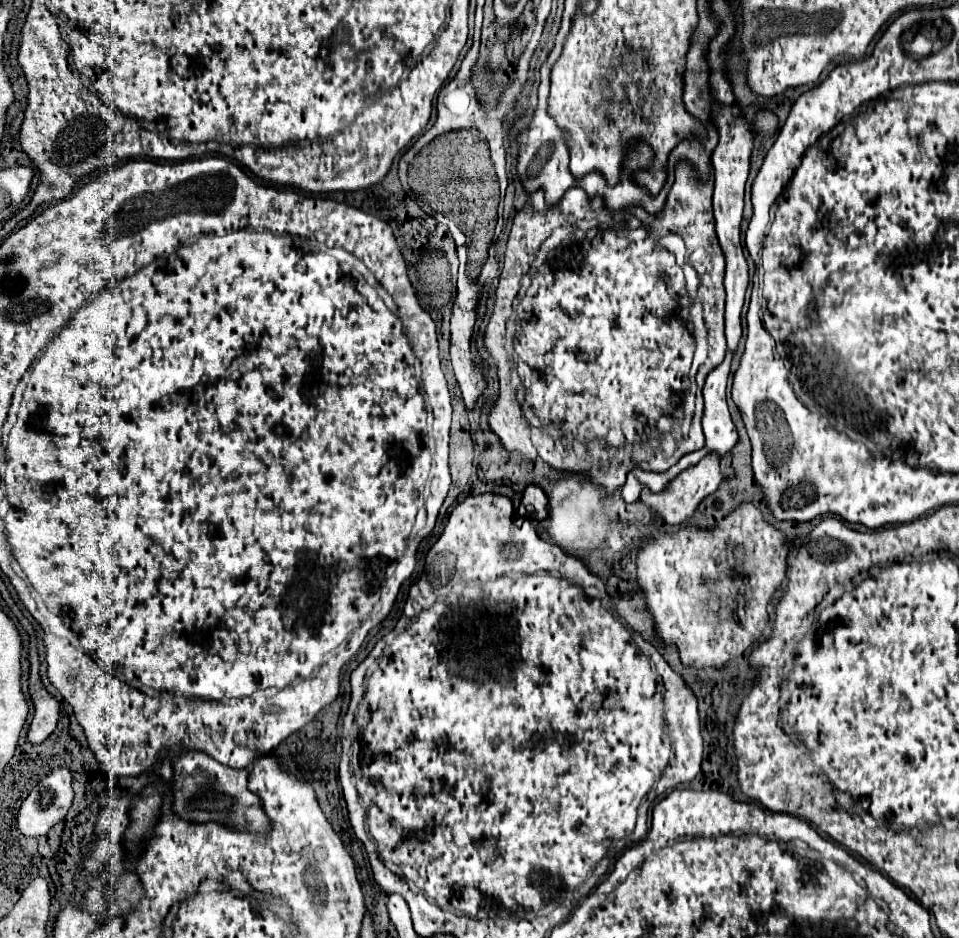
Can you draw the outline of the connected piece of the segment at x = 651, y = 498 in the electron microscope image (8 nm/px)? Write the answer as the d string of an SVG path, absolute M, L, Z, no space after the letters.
M709 455L707 459L701 459L697 465L693 467L687 467L685 471L681 471L671 483L667 489L663 489L661 493L653 493L653 491L647 491L647 487L641 491L641 501L647 503L657 515L663 517L665 523L671 523L671 525L683 525L687 523L687 519L695 513L697 505L711 493L717 491L717 487L721 485L723 481L723 473L719 469L719 457L717 455Z

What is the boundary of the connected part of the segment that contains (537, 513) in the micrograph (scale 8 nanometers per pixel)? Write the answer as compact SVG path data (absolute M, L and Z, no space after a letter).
M527 485L519 505L519 513L537 521L543 521L547 517L547 495L539 485Z

